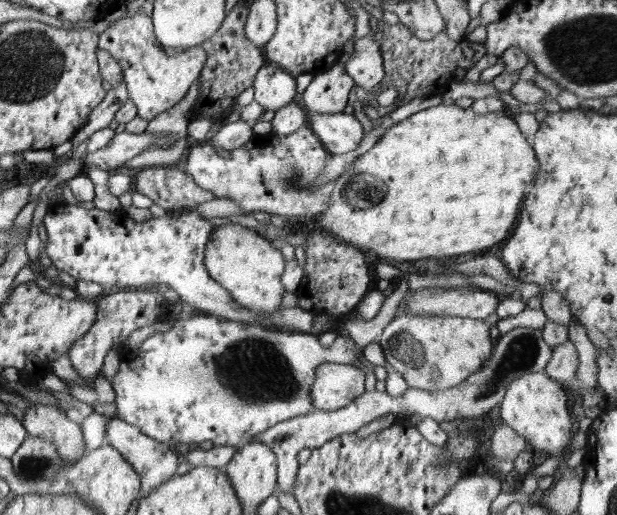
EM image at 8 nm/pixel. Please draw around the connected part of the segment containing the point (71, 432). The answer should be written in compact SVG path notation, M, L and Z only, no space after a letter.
M36 404L24 410L22 426L29 436L44 438L51 441L57 449L58 456L64 462L64 468L76 463L87 452L83 438L83 430L79 424L71 422L65 412L61 412L59 407L46 404Z

